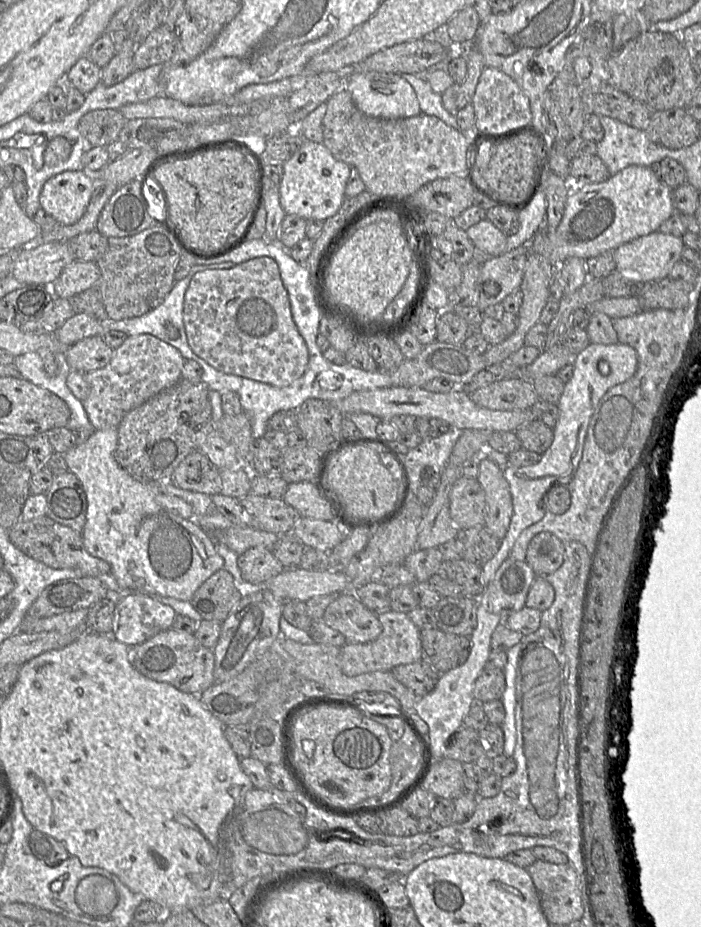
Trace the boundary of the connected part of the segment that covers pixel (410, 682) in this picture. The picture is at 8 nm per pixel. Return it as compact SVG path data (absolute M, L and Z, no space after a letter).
M426 662L399 665L391 670L393 676L418 697L428 695L435 688L439 675Z

